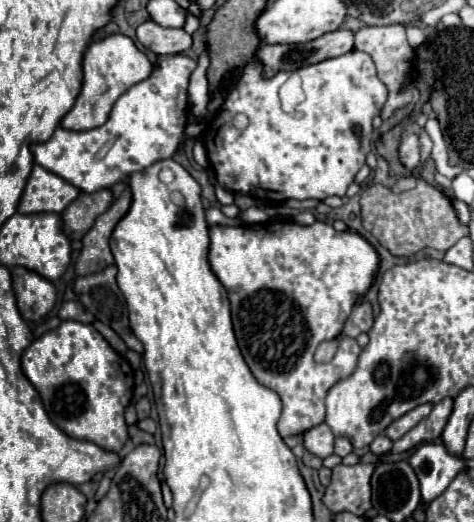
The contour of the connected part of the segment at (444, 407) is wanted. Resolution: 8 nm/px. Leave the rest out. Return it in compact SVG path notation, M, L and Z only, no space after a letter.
M443 398L439 404L433 406L431 414L427 418L423 418L423 422L419 422L413 430L409 430L403 438L399 438L393 444L391 452L405 452L405 450L415 448L421 442L437 440L445 428L445 422L447 422L451 410L453 410L453 398Z

